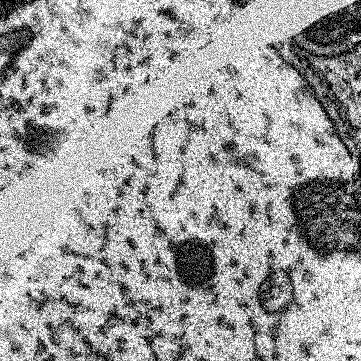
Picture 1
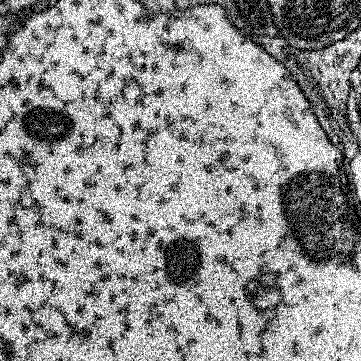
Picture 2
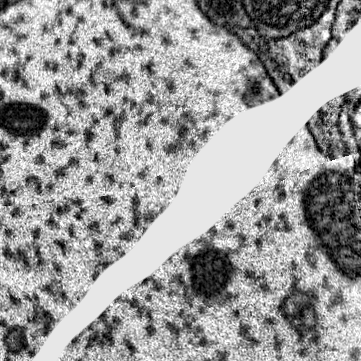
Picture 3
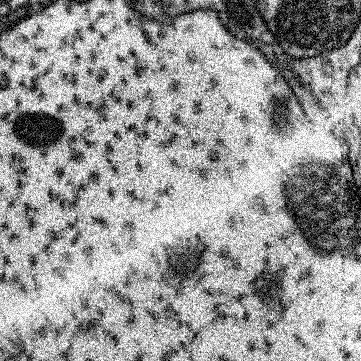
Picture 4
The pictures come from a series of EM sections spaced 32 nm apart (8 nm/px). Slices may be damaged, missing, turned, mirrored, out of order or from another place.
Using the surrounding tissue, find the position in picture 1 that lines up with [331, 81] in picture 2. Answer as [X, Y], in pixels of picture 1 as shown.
[353, 99]

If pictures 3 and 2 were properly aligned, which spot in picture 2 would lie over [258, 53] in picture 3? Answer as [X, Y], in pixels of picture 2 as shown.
[288, 66]

